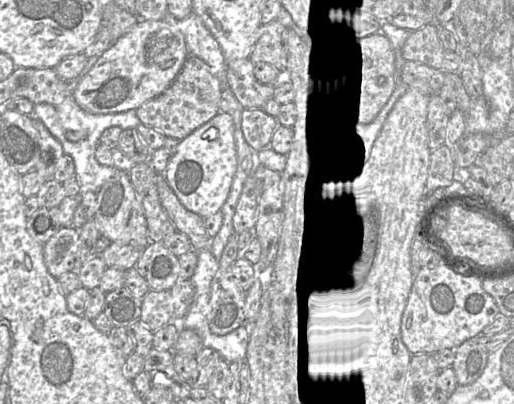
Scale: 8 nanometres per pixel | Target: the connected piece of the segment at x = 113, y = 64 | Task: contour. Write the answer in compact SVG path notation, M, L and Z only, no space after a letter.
M169 16L162 20L139 20L135 26L99 56L97 62L82 78L73 93L76 103L83 110L93 114L120 113L136 110L167 89L181 71L188 57L184 36L173 24L173 20Z

